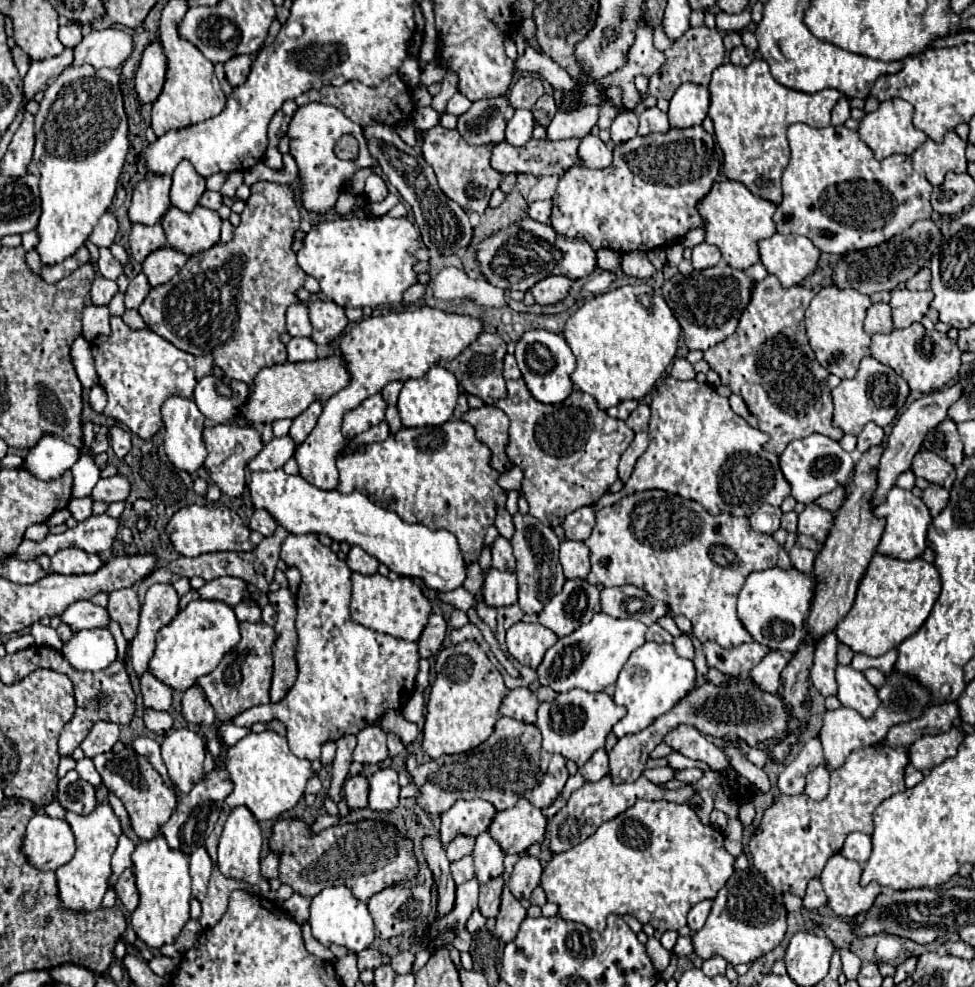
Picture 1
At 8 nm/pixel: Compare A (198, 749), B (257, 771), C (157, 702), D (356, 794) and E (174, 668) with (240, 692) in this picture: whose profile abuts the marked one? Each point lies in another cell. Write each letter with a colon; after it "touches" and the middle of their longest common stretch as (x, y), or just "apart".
A: apart
B: apart
C: apart
D: apart
E: touches (223, 656)

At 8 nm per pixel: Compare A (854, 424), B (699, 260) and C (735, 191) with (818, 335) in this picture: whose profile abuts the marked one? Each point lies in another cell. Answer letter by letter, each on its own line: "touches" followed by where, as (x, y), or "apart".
A: touches (857, 368)
B: apart
C: apart

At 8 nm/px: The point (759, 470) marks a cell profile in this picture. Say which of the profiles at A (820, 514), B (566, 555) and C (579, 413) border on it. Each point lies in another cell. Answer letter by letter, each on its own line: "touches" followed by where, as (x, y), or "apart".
A: apart
B: touches (573, 539)
C: touches (582, 507)

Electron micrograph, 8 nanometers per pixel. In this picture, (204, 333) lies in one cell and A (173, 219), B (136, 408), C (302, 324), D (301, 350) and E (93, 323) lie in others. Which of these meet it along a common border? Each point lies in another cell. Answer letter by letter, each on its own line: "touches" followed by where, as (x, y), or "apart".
A: touches (204, 249)
B: touches (179, 348)
C: touches (285, 314)
D: touches (286, 352)
E: apart

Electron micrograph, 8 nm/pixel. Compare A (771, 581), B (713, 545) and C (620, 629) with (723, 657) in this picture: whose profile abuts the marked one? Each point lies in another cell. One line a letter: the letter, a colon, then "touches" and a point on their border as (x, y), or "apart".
A: touches (762, 644)
B: touches (727, 647)
C: apart

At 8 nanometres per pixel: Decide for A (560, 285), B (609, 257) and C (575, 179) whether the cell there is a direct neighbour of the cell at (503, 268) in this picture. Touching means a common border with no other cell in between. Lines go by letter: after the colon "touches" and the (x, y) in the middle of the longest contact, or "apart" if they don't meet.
A: touches (550, 275)
B: touches (596, 260)
C: touches (572, 238)

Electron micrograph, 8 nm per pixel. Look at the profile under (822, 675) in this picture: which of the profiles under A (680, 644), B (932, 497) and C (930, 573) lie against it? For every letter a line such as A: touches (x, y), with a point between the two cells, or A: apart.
A: apart
B: apart
C: touches (836, 637)

